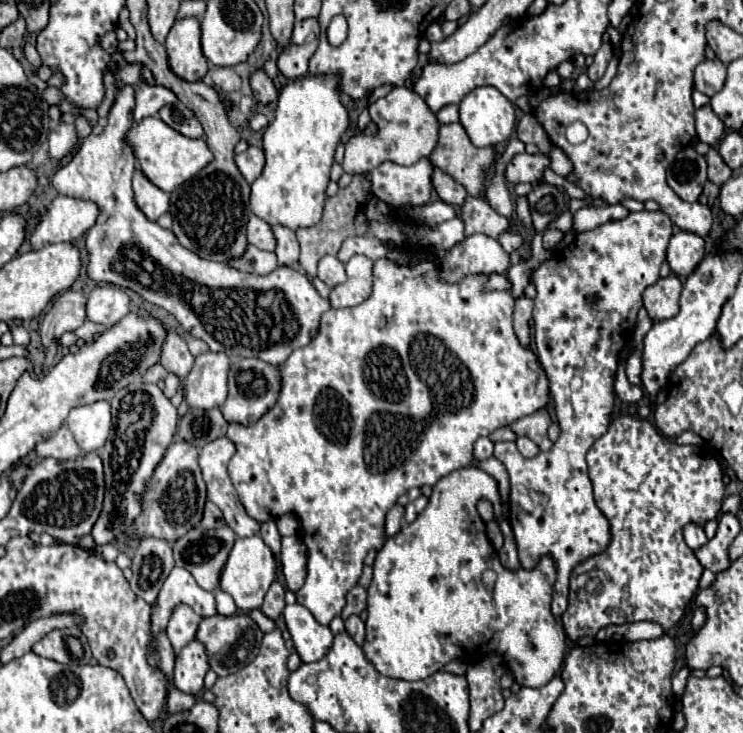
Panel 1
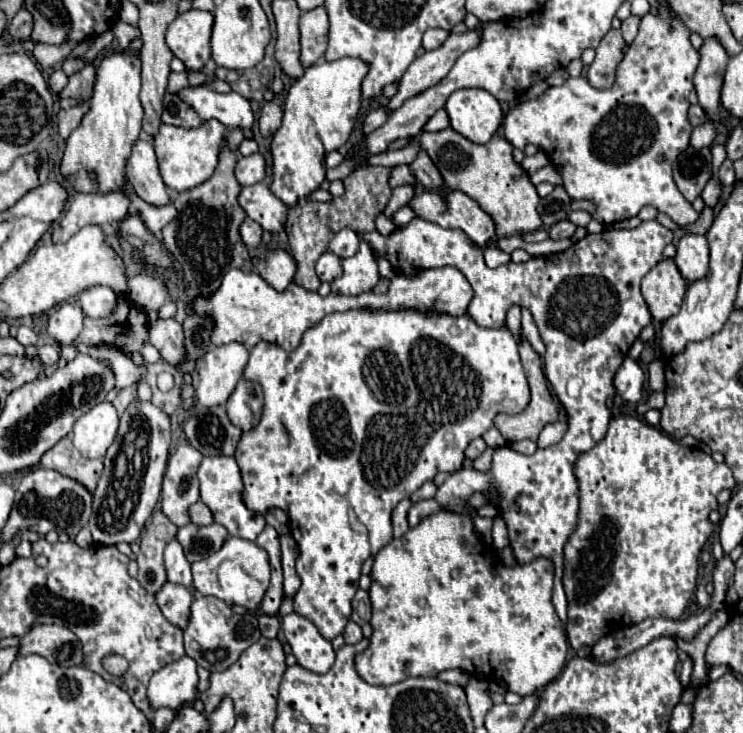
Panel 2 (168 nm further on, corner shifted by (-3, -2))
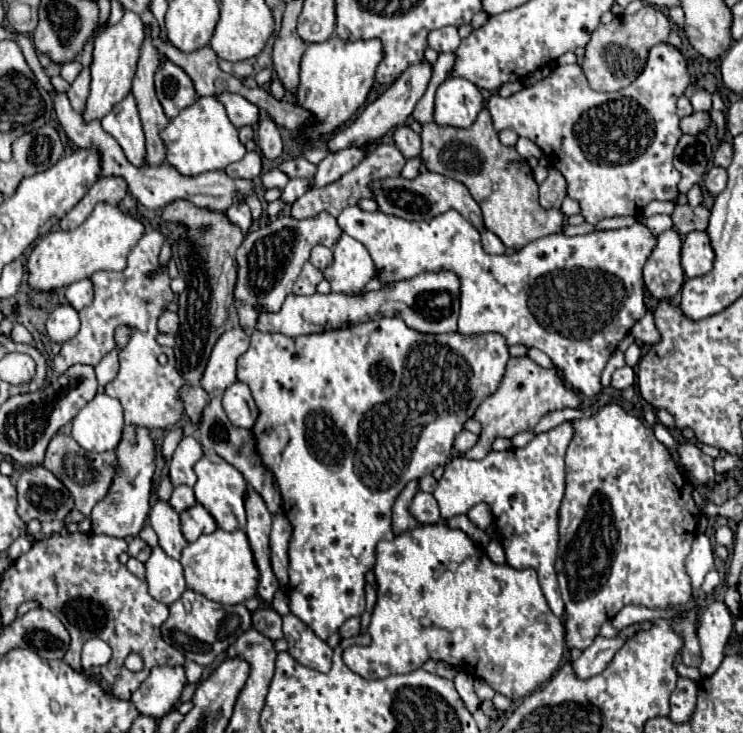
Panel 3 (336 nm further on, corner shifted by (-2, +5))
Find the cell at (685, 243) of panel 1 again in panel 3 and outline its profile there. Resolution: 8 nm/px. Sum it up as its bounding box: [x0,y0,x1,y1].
[681,232,713,278]

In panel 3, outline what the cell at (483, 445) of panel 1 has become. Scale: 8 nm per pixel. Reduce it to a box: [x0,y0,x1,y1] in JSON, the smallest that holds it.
[453,430,479,452]

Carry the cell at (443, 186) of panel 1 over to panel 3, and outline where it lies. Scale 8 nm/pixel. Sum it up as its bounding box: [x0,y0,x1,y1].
[393,126,421,160]

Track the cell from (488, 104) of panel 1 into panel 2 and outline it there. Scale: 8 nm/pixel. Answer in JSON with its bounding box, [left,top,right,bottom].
[444,89,502,143]

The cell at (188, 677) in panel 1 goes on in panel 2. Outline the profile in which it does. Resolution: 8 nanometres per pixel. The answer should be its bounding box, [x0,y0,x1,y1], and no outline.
[148,657,196,709]

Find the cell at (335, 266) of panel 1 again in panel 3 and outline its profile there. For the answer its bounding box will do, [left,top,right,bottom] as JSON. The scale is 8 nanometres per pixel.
[309,246,333,270]

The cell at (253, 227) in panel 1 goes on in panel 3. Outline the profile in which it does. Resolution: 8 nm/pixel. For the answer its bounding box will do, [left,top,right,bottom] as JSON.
[227,202,253,232]

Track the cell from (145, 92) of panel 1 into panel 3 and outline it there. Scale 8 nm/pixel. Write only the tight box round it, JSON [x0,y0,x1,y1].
[215,92,259,128]

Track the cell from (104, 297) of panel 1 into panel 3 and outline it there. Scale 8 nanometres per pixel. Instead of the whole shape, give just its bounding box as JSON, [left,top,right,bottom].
[65,278,93,310]

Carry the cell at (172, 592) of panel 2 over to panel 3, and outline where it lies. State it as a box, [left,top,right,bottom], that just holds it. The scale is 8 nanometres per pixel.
[145,546,187,606]

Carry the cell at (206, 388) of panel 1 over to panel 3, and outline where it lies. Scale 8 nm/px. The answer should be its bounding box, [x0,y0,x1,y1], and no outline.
[201,326,249,394]

